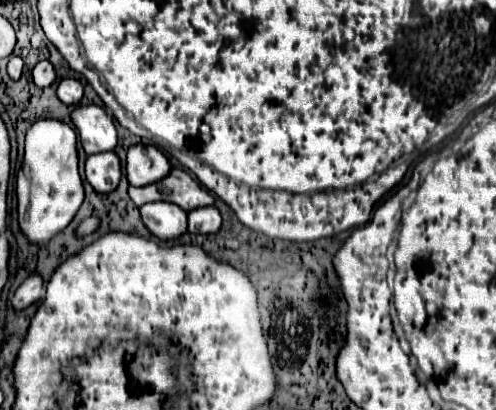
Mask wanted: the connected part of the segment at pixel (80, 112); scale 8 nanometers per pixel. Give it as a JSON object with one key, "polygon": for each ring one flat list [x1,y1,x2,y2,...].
{"polygon":[[89,104,73,110,71,120,87,154,109,152,117,146,117,130,105,108]]}

